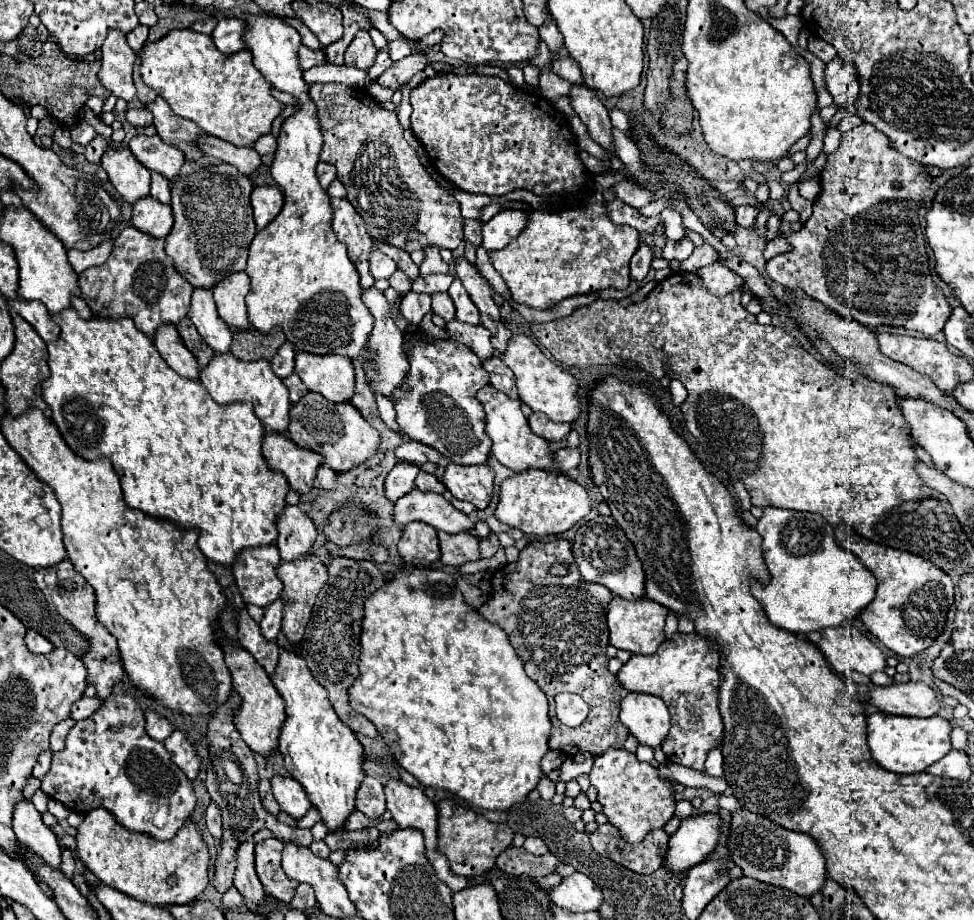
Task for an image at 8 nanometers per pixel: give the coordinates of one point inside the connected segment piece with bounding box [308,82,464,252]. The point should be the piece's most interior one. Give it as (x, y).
(400, 204)

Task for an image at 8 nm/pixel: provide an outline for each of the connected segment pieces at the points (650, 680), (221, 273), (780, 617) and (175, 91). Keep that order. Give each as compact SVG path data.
M676 632L672 638L666 638L658 652L654 656L642 656L636 654L632 656L618 672L620 684L628 692L644 692L644 694L654 694L660 696L666 706L670 708L670 730L666 738L662 740L662 752L668 756L672 764L680 764L692 770L704 772L704 762L706 756L712 748L722 744L724 738L724 726L722 726L722 716L718 710L718 686L722 684L722 674L720 674L720 654L710 648L710 640L704 636L692 632L692 634L682 634Z
M216 162L208 164L206 168L192 172L188 176L176 176L170 182L172 192L172 214L174 226L166 236L166 254L174 260L174 266L182 278L186 278L194 288L212 288L218 280L226 278L236 270L244 270L248 258L248 246L256 234L256 224L252 218L250 206L250 192L252 180L246 174L240 174L232 164Z
M764 508L762 518L754 526L754 530L762 536L762 556L768 566L770 582L760 584L758 580L750 580L752 594L762 600L762 608L766 616L782 630L794 634L808 634L812 630L840 626L844 620L854 618L876 594L876 580L872 572L850 552L846 552L836 540L832 526L822 520L820 514L782 510L782 508Z
M178 30L154 44L146 44L142 48L142 78L144 84L156 90L156 94L162 96L178 116L196 122L206 134L222 138L234 146L252 146L260 136L270 132L274 118L284 110L284 106L270 94L272 84L254 68L248 50L222 54L214 48L210 36L194 30Z

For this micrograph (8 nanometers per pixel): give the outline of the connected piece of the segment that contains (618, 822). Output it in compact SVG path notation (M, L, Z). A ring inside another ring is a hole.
M610 748L602 756L594 760L592 772L588 774L592 786L598 790L598 802L602 804L602 812L608 822L620 830L620 836L638 844L652 830L664 828L664 824L674 816L676 808L676 792L668 782L664 782L656 768L650 764L638 762L636 754L628 754L626 750Z

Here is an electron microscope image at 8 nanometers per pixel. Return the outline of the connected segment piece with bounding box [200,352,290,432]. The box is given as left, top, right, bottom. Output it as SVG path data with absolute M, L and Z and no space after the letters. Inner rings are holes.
M214 354L208 362L206 368L200 372L200 382L208 390L208 394L220 402L220 404L230 404L230 402L250 402L254 406L256 416L264 424L268 432L284 432L288 428L288 410L290 410L290 400L288 400L288 388L282 384L282 380L272 372L268 360L254 360L254 362L242 362L234 354Z

